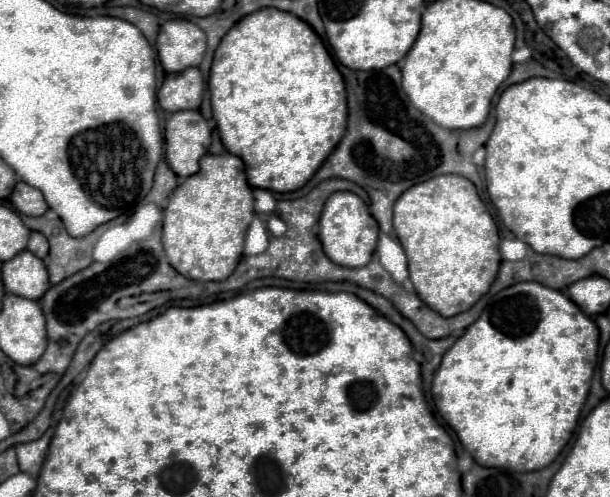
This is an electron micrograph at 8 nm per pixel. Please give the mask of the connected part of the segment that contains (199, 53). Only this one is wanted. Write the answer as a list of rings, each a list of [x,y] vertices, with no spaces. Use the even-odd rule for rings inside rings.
[[[170,19],[160,27],[156,51],[166,73],[198,67],[206,51],[206,33],[192,21]]]

